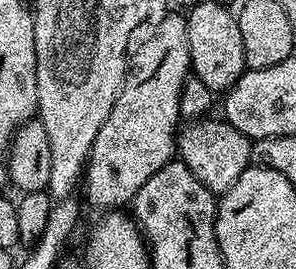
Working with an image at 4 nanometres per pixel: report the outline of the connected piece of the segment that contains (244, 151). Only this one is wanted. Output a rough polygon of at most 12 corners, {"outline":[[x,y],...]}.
{"outline":[[222,119],[182,125],[177,156],[210,192],[251,164],[252,141]]}

